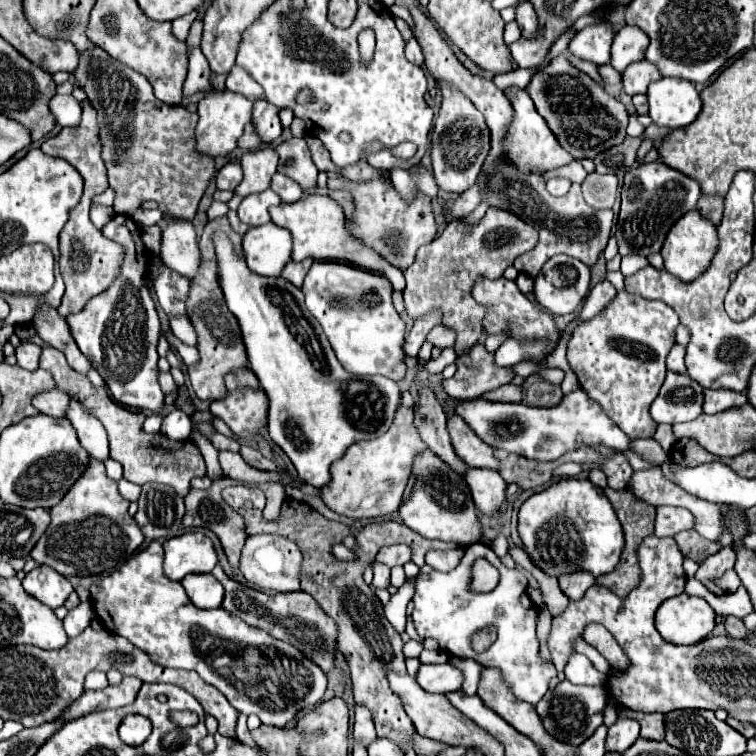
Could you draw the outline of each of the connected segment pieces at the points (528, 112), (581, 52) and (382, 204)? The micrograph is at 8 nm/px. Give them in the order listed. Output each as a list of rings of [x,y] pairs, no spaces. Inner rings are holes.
[[[512,86],[512,88],[506,88],[504,92],[510,98],[512,108],[516,112],[516,116],[508,128],[508,134],[506,134],[506,142],[504,142],[506,158],[512,160],[514,164],[518,164],[518,168],[522,168],[522,170],[540,170],[540,172],[550,172],[550,170],[570,164],[574,158],[570,158],[570,154],[566,154],[566,150],[562,150],[562,146],[558,146],[558,140],[554,138],[554,134],[550,134],[546,120],[536,112],[534,102],[526,94],[526,90]]]
[[[598,22],[598,24],[590,24],[584,30],[576,32],[576,36],[570,40],[568,50],[582,58],[582,60],[590,60],[594,64],[608,64],[610,62],[610,46],[614,40],[614,26],[606,24],[606,22]]]
[[[330,176],[328,188],[344,188],[354,196],[356,212],[354,224],[346,224],[350,234],[362,240],[366,246],[376,250],[382,258],[386,258],[392,266],[406,270],[414,262],[414,254],[418,246],[428,244],[436,236],[436,222],[430,208],[430,198],[420,194],[412,204],[406,204],[394,190],[388,180],[372,180],[372,182],[350,182],[342,176]]]

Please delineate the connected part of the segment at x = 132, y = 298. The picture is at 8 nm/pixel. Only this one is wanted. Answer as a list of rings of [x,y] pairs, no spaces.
[[[114,216],[102,228],[102,234],[126,248],[122,272],[106,292],[92,298],[82,312],[66,316],[66,320],[74,342],[100,372],[112,398],[126,408],[160,414],[164,406],[164,394],[158,384],[156,346],[158,338],[162,336],[162,328],[150,288],[146,286],[150,252],[146,250],[146,246],[142,246],[140,226],[128,216]]]

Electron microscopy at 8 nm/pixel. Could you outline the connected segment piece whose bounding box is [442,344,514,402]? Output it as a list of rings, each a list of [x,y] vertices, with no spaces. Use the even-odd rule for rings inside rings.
[[[476,344],[464,358],[458,358],[456,366],[456,374],[442,382],[444,394],[456,402],[476,400],[514,378],[512,368],[496,366],[494,354],[486,352],[482,344]]]

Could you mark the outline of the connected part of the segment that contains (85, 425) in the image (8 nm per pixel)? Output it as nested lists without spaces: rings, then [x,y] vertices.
[[[70,396],[70,406],[66,410],[66,418],[72,422],[72,426],[78,432],[78,440],[88,450],[88,454],[96,460],[108,458],[108,436],[104,426],[94,418],[78,398]]]

